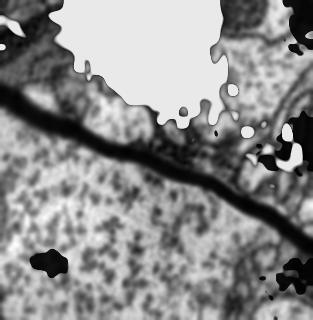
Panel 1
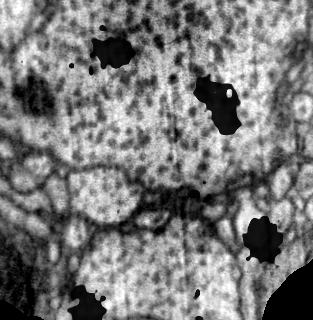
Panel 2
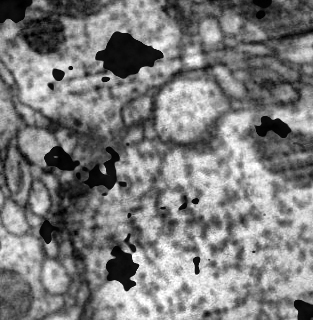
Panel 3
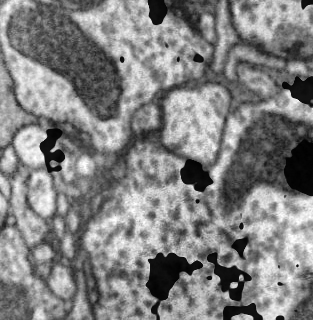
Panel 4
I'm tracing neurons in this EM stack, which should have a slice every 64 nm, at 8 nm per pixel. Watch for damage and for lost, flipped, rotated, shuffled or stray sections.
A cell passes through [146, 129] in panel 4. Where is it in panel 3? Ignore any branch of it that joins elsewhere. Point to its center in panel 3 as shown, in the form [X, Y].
[140, 110]

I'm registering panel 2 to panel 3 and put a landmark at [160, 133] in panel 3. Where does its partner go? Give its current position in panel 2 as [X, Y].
[140, 182]

